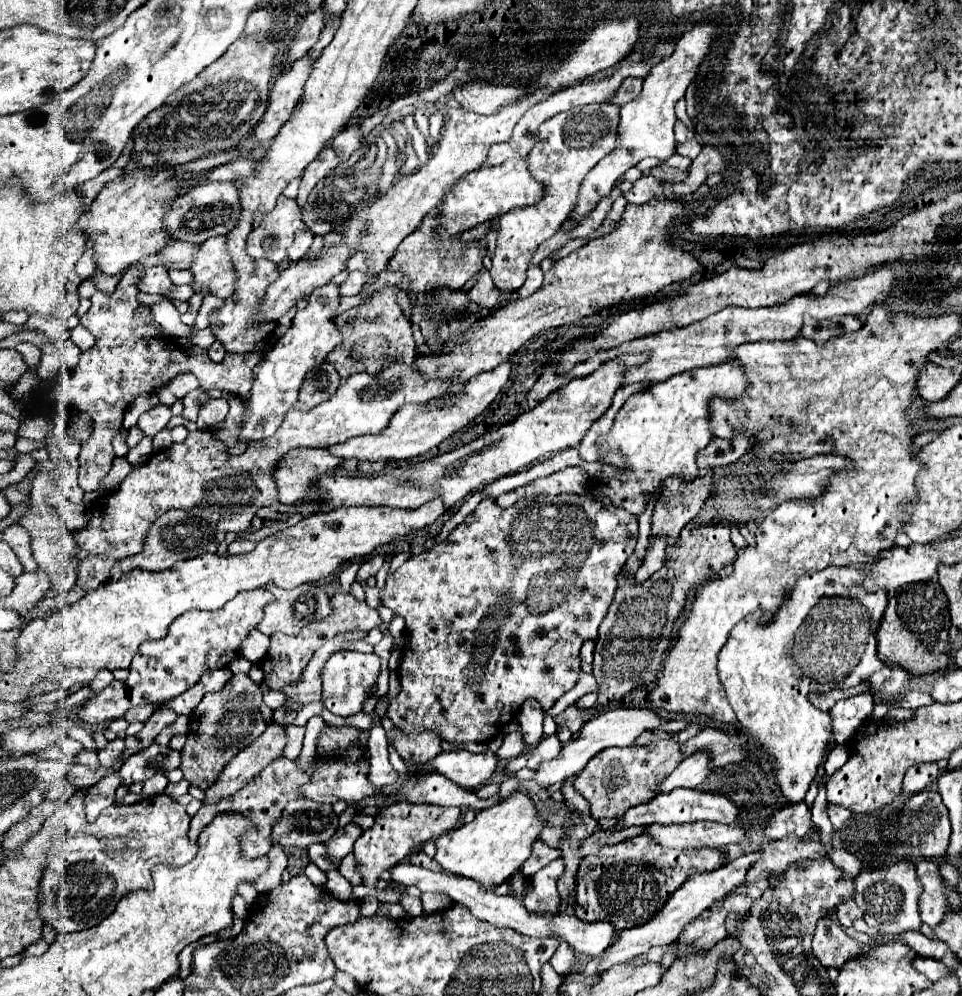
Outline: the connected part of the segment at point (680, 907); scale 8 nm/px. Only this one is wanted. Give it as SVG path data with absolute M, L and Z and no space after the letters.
M750 852L750 854L744 854L732 862L728 862L726 866L722 866L720 870L714 870L714 872L708 872L708 874L696 874L694 878L686 880L680 890L676 890L676 894L668 900L668 904L664 906L664 910L660 910L660 914L656 914L656 918L648 920L646 924L642 926L634 926L634 928L628 928L628 930L622 930L620 932L620 938L616 938L614 946L608 948L608 952L604 954L604 962L602 962L602 968L610 968L614 964L620 964L620 962L628 962L644 952L648 952L652 946L666 946L666 944L672 944L678 940L678 936L682 934L682 930L692 922L696 920L702 912L706 912L708 908L712 908L716 902L720 902L726 894L730 894L732 890L736 890L738 886L744 884L746 880L746 874L748 870L754 866L754 862L760 858L760 852Z

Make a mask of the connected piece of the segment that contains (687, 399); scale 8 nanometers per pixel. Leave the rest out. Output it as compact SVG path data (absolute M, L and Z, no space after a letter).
M724 362L724 364L716 364L716 366L708 366L708 368L692 368L688 372L680 372L664 382L652 384L646 390L640 390L636 394L632 394L626 404L620 408L614 426L610 430L610 434L602 436L598 440L598 448L600 448L600 456L604 456L608 450L618 450L628 458L628 468L632 468L632 476L626 476L622 482L616 484L598 484L598 498L608 496L612 500L614 506L628 510L630 514L640 514L644 512L644 504L646 498L650 496L650 492L656 490L656 486L660 486L660 482L672 474L684 476L686 480L696 478L698 476L698 468L696 468L696 454L700 448L704 448L710 440L712 440L712 416L710 416L710 402L714 398L720 398L724 402L732 402L736 404L740 398L744 398L748 390L748 374L746 370L738 364L738 362Z

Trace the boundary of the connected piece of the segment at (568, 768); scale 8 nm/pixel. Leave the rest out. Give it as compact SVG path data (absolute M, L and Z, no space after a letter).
M634 706L634 708L612 708L612 710L606 710L606 712L600 712L598 716L590 718L582 730L562 748L560 756L550 760L550 762L542 762L538 766L538 772L536 772L536 782L544 788L556 784L556 782L562 782L570 776L576 776L584 764L594 756L598 754L600 750L608 748L608 746L632 746L636 742L636 738L646 732L646 730L654 730L654 728L660 728L664 726L668 720L664 720L656 710L652 708L644 708L644 706Z

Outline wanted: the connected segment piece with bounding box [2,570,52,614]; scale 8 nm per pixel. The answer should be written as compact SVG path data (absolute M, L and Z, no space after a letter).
M44 570L22 572L16 578L14 590L2 598L2 606L12 606L12 610L20 610L20 614L24 614L24 610L30 610L36 602L40 602L50 588L52 582Z

